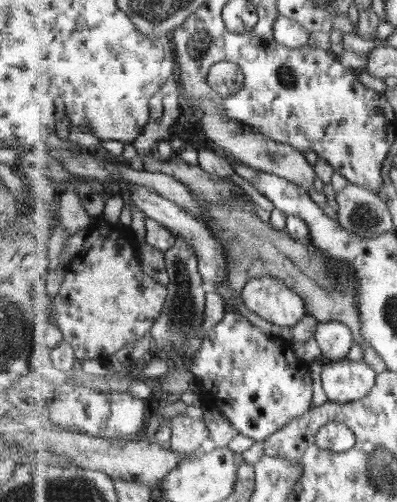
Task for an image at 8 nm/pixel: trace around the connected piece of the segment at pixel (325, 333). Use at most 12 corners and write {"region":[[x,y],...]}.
{"region":[[319,322],[315,341],[321,361],[348,358],[354,345],[350,326]]}

